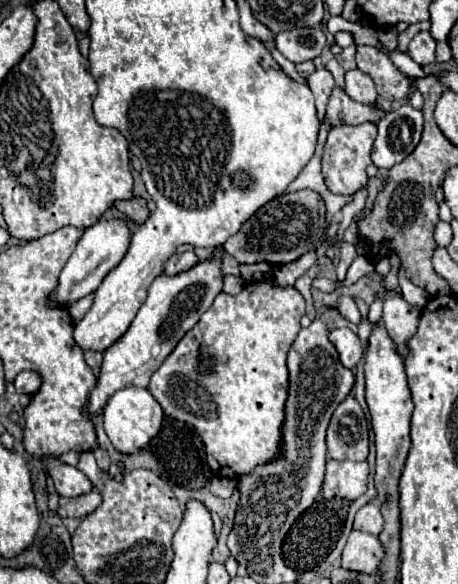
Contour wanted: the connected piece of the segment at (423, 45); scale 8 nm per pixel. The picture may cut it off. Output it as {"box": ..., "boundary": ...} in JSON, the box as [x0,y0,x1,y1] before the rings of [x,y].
{"box":[408,32,436,66],"boundary":[[[418,32],[410,42],[408,54],[416,64],[426,66],[434,62],[434,48],[436,48],[436,40],[430,36],[430,32]]]}

